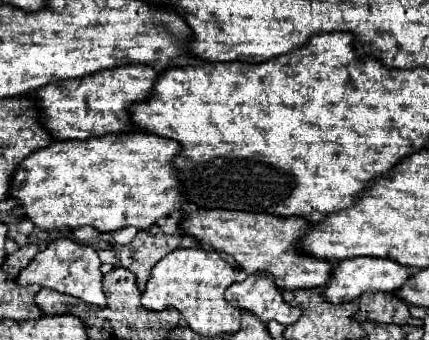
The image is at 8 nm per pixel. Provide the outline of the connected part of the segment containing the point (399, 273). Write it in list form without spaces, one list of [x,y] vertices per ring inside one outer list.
[[[353,257],[347,261],[341,261],[335,265],[331,271],[331,279],[327,281],[325,289],[321,295],[331,301],[331,303],[345,303],[345,301],[355,301],[363,293],[377,293],[377,291],[397,291],[403,281],[411,275],[411,269],[395,263],[395,261],[385,261],[385,259],[373,259],[373,257]]]

